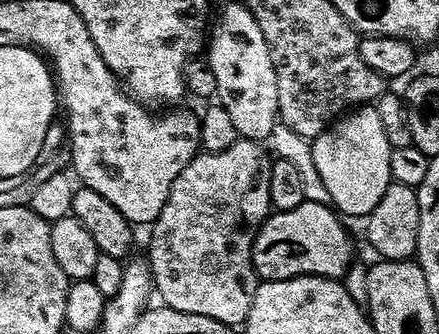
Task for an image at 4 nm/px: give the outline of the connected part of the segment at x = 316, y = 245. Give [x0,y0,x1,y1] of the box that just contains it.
[253,200,355,281]

